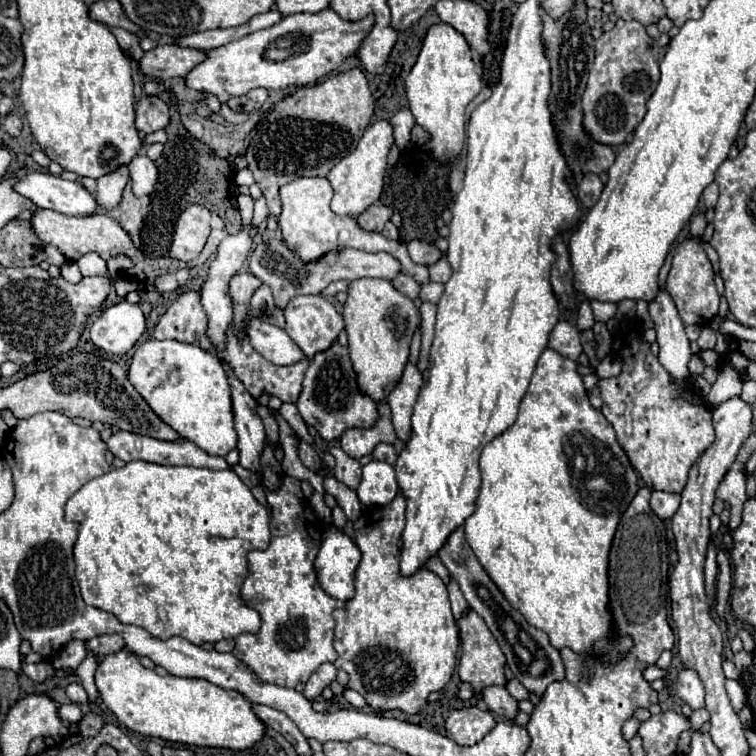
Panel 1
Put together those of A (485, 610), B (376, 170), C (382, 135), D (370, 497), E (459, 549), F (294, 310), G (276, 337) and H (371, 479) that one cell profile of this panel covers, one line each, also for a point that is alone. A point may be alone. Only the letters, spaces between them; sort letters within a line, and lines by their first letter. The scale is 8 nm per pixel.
A E
B C
D H
F
G

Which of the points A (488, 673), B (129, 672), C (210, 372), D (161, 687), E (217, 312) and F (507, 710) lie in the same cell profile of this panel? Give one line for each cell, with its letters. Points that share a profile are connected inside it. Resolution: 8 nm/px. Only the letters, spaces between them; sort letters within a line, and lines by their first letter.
A
B D
C
E
F

